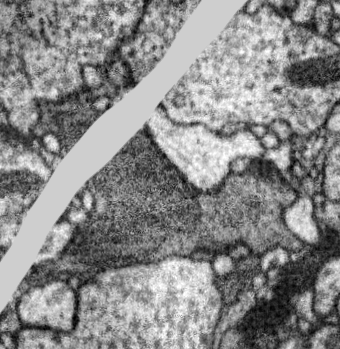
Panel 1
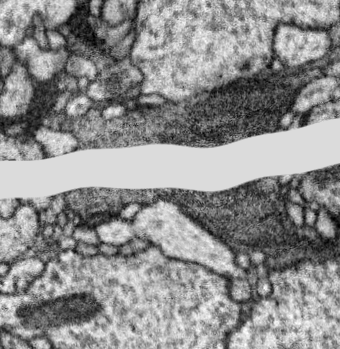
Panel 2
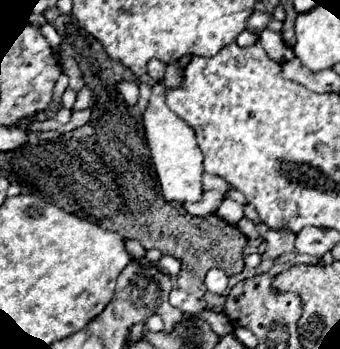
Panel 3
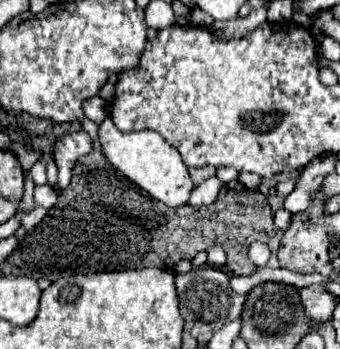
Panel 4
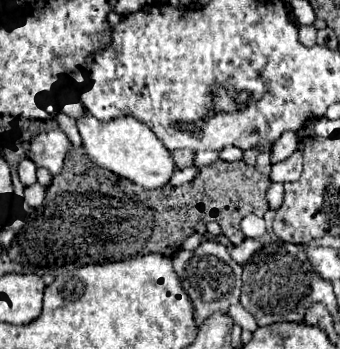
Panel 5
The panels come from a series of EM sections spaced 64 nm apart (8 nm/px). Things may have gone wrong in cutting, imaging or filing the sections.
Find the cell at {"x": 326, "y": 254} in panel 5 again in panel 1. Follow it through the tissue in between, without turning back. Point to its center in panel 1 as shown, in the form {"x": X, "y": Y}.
{"x": 332, "y": 281}

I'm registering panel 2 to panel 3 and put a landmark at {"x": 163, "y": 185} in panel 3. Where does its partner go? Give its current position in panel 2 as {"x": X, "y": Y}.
{"x": 178, "y": 211}

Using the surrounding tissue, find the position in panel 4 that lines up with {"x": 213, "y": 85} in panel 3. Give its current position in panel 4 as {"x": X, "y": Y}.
{"x": 153, "y": 89}

